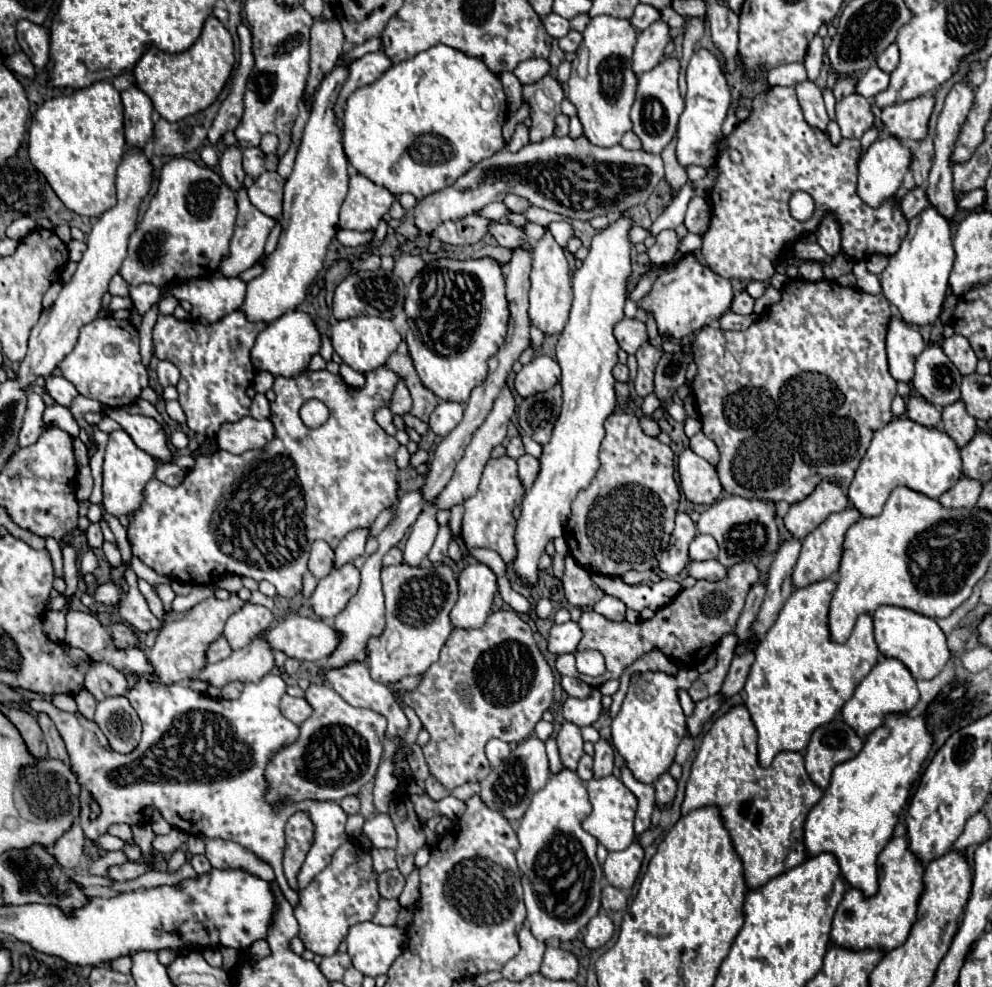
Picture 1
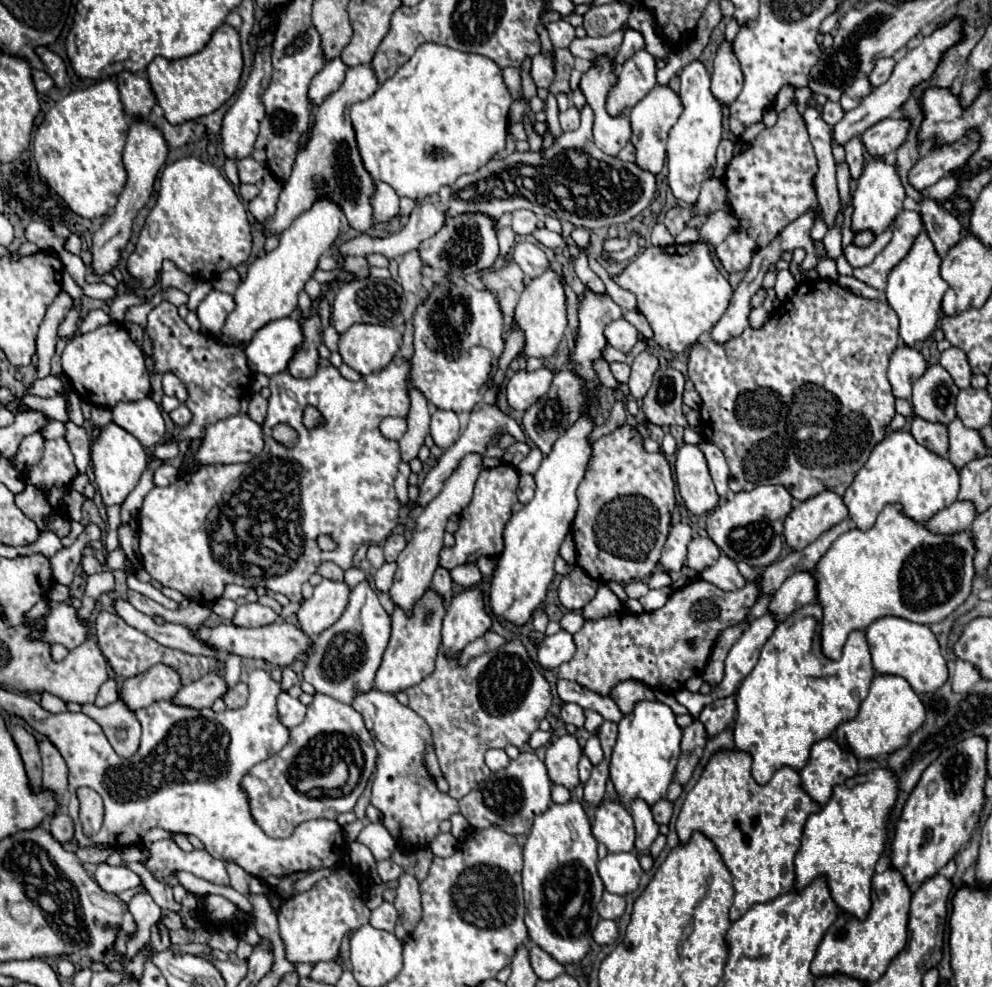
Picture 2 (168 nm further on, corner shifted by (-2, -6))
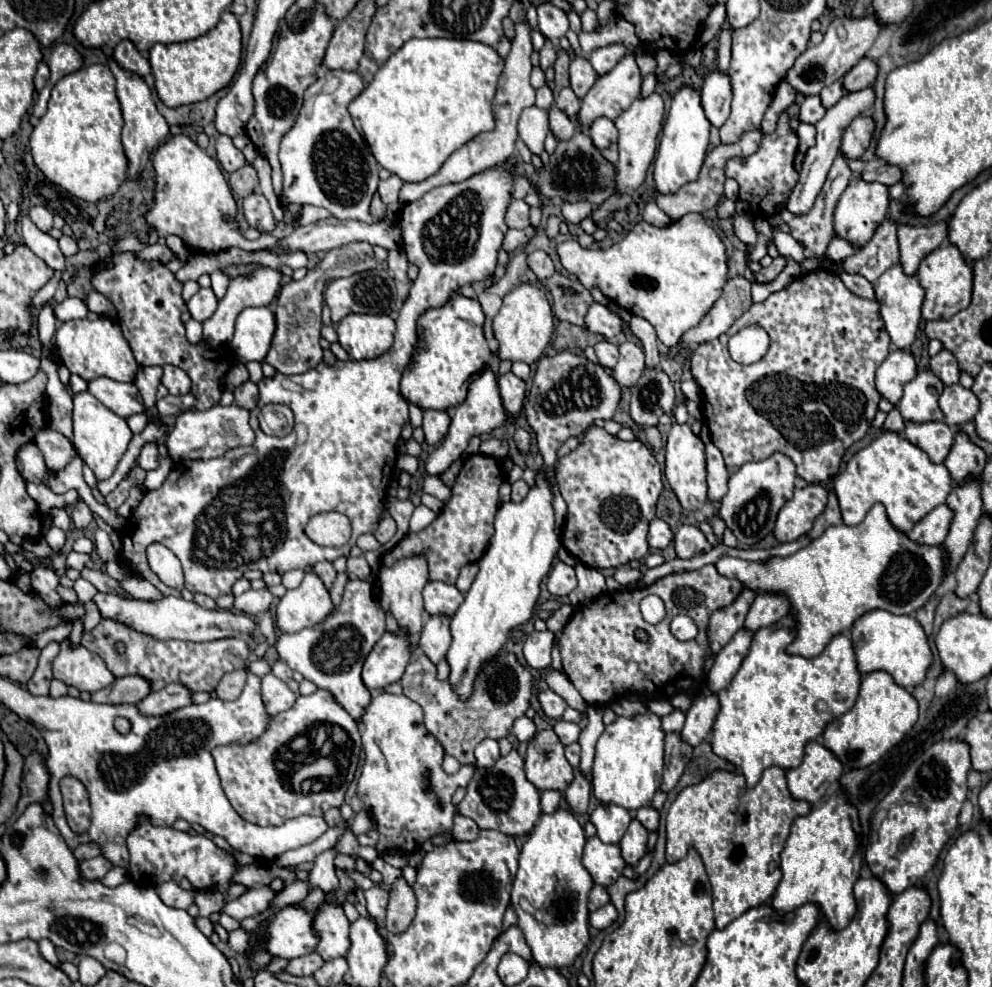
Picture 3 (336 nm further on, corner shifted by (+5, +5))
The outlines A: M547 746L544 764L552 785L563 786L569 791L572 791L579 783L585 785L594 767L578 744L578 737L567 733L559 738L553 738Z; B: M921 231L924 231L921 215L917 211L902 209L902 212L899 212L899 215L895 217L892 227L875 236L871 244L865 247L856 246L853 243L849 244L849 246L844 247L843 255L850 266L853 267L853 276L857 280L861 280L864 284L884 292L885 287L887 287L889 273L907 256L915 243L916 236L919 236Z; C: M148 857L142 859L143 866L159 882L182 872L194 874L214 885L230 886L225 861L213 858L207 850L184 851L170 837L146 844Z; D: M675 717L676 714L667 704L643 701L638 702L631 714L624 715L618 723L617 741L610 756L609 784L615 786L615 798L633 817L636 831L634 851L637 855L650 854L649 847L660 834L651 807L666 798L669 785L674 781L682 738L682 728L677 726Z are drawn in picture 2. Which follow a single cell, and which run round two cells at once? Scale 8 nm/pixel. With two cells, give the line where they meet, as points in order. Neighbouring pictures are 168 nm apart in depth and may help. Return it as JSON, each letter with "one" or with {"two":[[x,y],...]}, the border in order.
{"A":{"two":[[584,753],[577,762],[577,775],[580,782]]},"B":{"two":[[892,227],[890,240],[881,251],[867,265],[854,269]]},"C":"one","D":{"two":[[650,807],[642,799],[637,798],[627,808]]}}

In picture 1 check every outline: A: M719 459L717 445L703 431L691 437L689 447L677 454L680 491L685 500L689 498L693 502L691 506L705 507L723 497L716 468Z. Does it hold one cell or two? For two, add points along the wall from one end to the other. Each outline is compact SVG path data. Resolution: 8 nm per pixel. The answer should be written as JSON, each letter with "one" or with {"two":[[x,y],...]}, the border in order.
{"A":{"two":[[689,446],[696,453],[715,465]]}}

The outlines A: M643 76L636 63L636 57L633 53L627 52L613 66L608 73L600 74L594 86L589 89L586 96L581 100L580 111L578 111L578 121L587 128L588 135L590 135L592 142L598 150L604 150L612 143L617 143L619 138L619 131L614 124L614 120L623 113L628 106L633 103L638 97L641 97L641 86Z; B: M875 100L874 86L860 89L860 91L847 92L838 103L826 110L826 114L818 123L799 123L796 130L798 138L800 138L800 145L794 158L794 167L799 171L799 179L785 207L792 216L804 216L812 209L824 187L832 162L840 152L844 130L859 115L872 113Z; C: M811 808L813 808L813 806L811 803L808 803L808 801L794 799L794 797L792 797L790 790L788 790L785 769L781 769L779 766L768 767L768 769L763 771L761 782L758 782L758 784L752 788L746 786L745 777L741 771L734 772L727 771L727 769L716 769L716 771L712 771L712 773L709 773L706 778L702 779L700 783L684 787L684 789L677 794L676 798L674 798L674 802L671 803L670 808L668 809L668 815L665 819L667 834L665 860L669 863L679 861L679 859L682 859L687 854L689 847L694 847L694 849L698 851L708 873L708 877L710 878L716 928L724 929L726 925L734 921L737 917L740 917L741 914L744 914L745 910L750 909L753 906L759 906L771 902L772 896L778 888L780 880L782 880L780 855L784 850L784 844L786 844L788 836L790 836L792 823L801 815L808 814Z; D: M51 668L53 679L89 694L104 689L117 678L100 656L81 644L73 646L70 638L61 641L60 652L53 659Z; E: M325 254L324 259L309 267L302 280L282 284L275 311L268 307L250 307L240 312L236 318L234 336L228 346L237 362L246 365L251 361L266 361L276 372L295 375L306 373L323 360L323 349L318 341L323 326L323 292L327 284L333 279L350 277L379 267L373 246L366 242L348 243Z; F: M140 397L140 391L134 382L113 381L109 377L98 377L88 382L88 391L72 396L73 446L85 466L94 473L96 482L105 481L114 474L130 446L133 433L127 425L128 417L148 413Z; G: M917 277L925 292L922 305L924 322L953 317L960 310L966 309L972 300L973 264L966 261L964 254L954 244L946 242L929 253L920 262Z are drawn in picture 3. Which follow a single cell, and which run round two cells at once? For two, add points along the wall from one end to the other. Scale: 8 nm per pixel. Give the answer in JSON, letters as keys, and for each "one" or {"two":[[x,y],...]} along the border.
{"A":{"two":[[613,120],[607,116],[598,116],[589,125],[589,128]]},"B":{"two":[[815,124],[815,143],[803,156],[800,171]]},"C":"one","D":"one","E":{"two":[[274,311],[275,330],[269,349],[265,354],[265,360]]},"F":{"two":[[88,392],[107,406],[126,420]]},"G":"one"}

